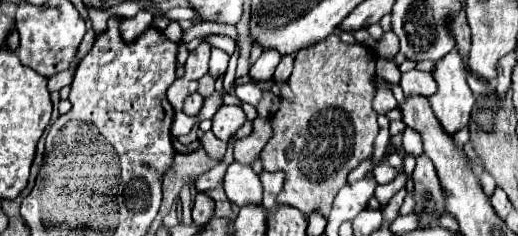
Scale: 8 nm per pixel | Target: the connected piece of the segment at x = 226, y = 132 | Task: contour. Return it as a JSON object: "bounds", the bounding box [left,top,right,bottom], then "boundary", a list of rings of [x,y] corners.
{"bounds":[213,106,245,140],"boundary":[[[221,106],[215,116],[213,116],[213,134],[221,140],[229,140],[233,136],[233,132],[243,126],[245,122],[245,112],[241,106]]]}

